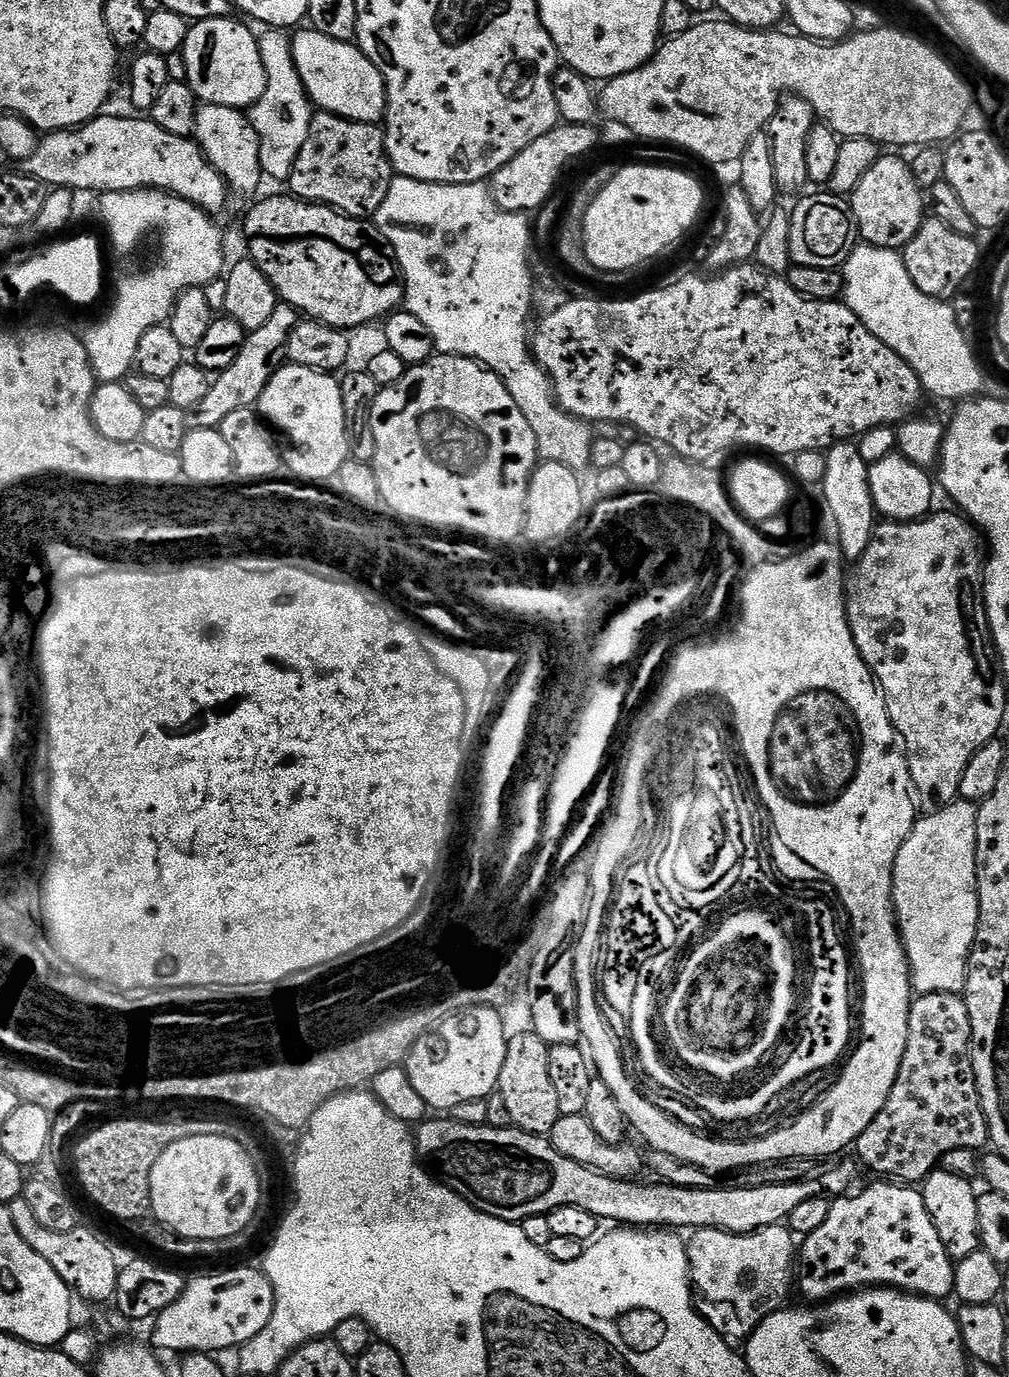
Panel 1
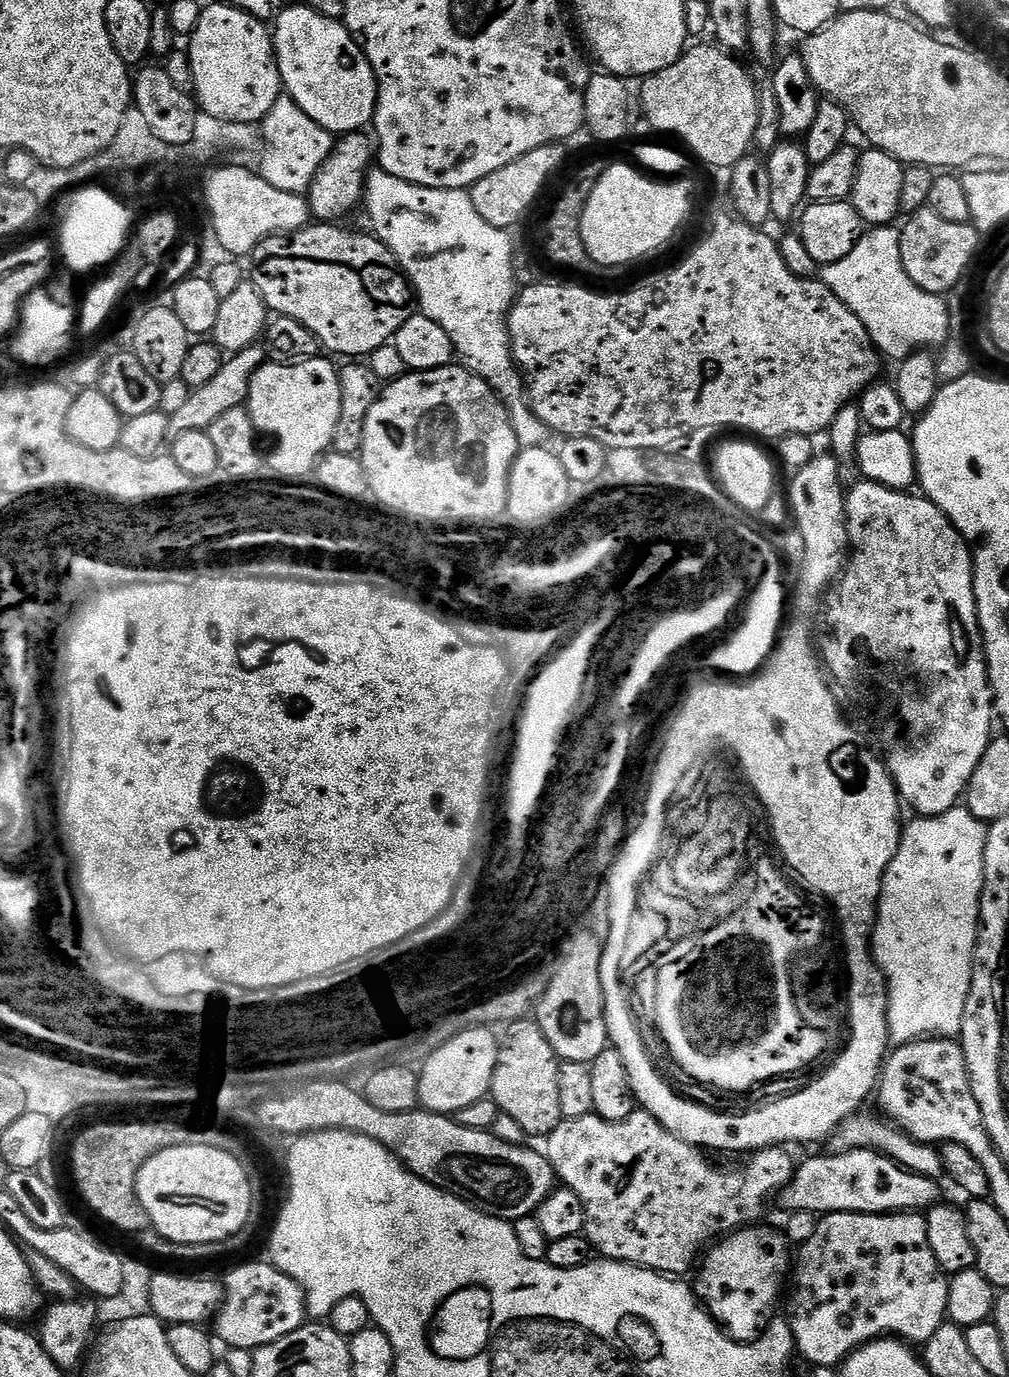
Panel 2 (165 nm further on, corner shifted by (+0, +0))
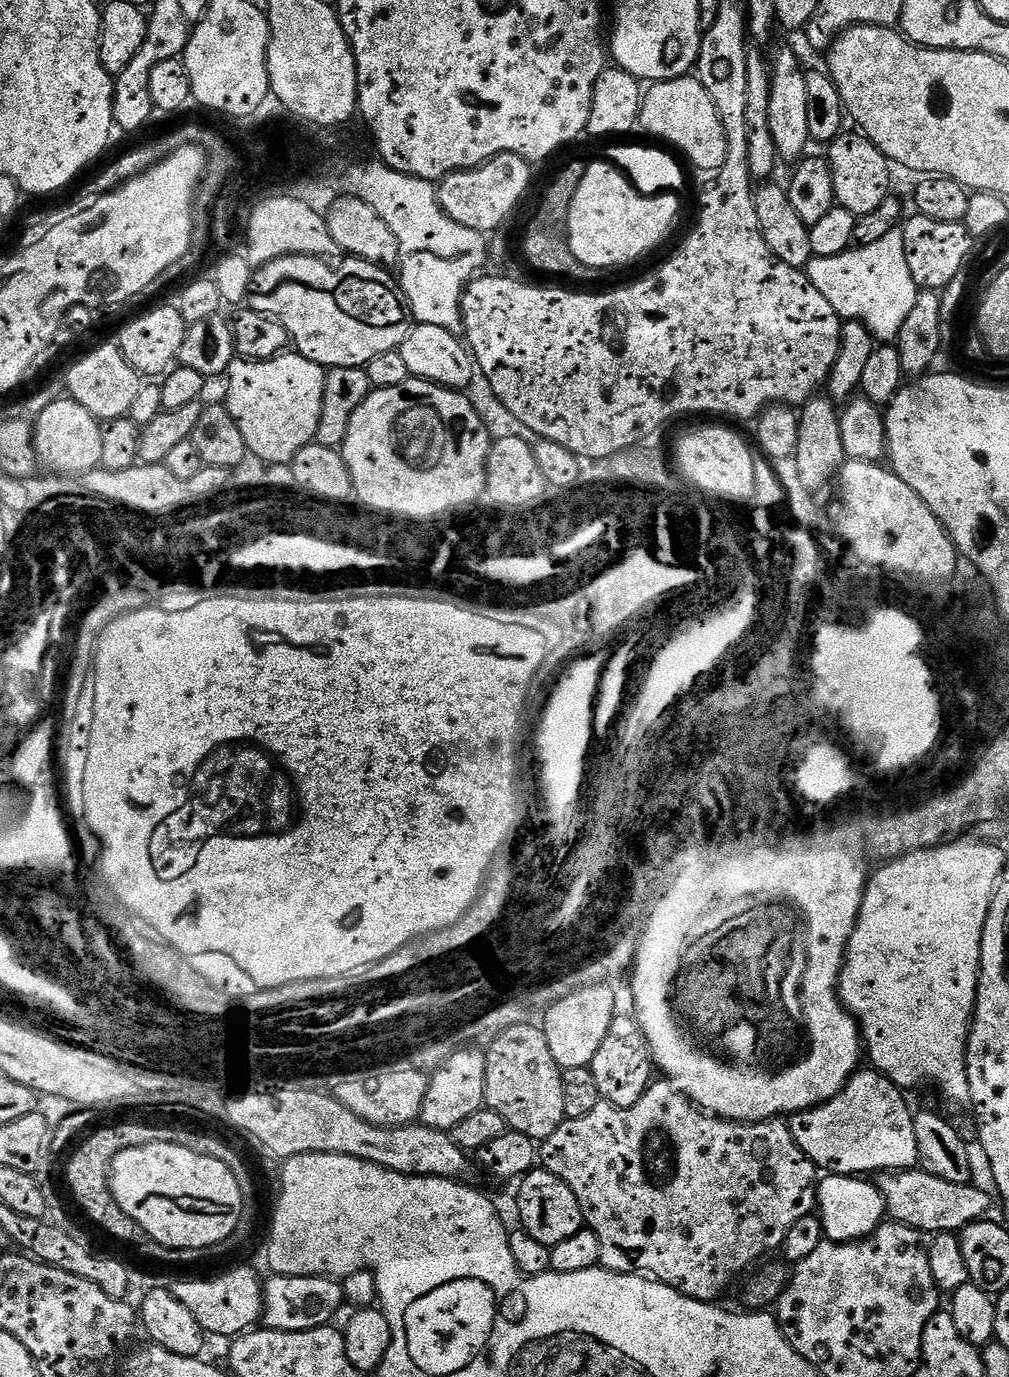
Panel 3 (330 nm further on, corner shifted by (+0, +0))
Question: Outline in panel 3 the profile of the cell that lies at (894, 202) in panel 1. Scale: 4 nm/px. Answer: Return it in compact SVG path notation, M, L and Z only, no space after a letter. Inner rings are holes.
M845 131L827 145L826 159L832 168L837 205L861 218L872 211L877 211L882 206L882 202L886 202L893 191L892 171L894 168L882 154L882 150L878 150L878 146L874 146L867 136L851 131Z

